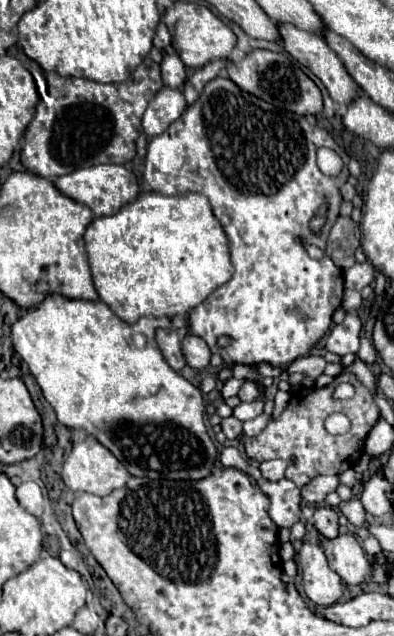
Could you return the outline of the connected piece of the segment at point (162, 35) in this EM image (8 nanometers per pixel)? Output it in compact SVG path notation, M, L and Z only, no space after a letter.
M160 22L160 24L158 24L158 28L156 28L154 46L156 46L158 50L164 50L164 48L168 48L168 46L170 46L170 34L168 34L168 30L166 30L166 24L164 24L164 22Z

